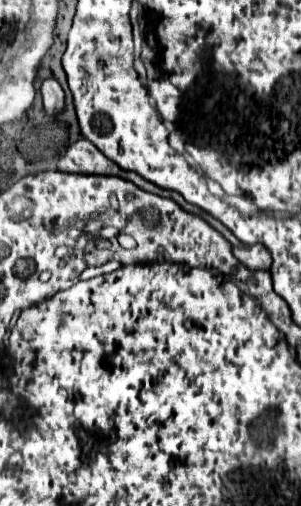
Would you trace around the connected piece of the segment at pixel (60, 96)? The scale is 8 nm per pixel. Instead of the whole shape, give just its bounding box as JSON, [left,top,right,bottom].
[40,78,64,114]

